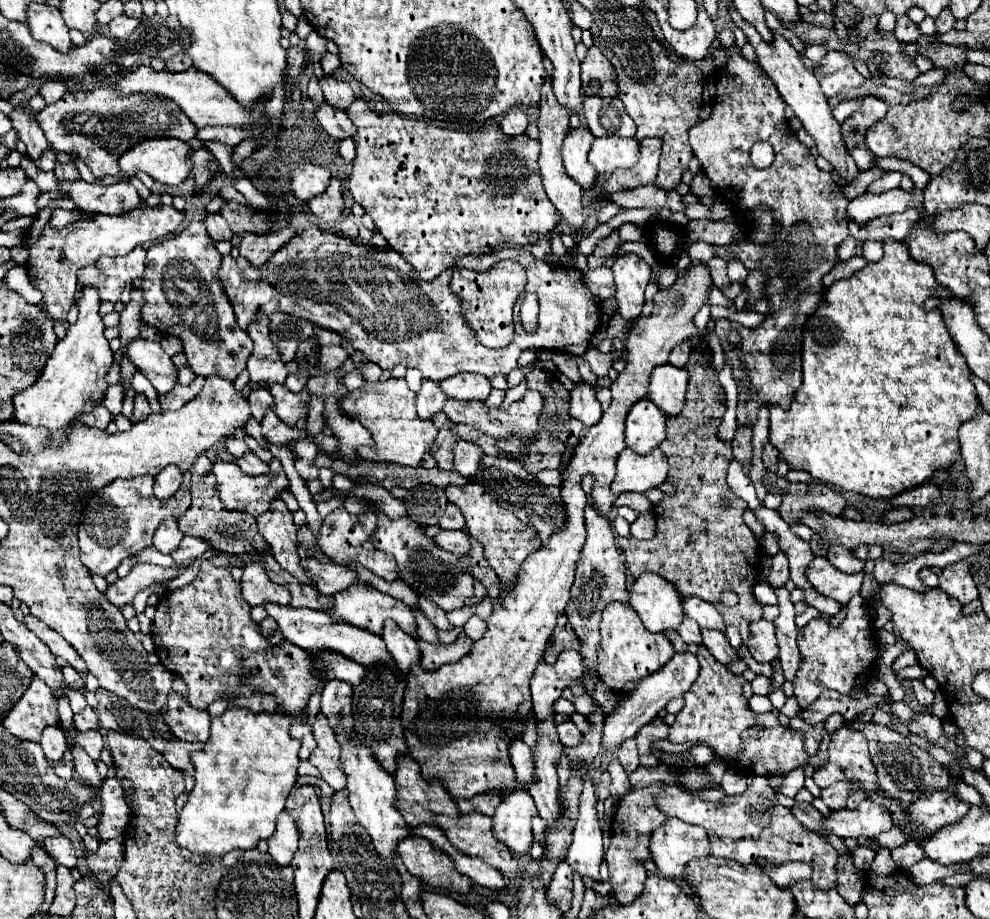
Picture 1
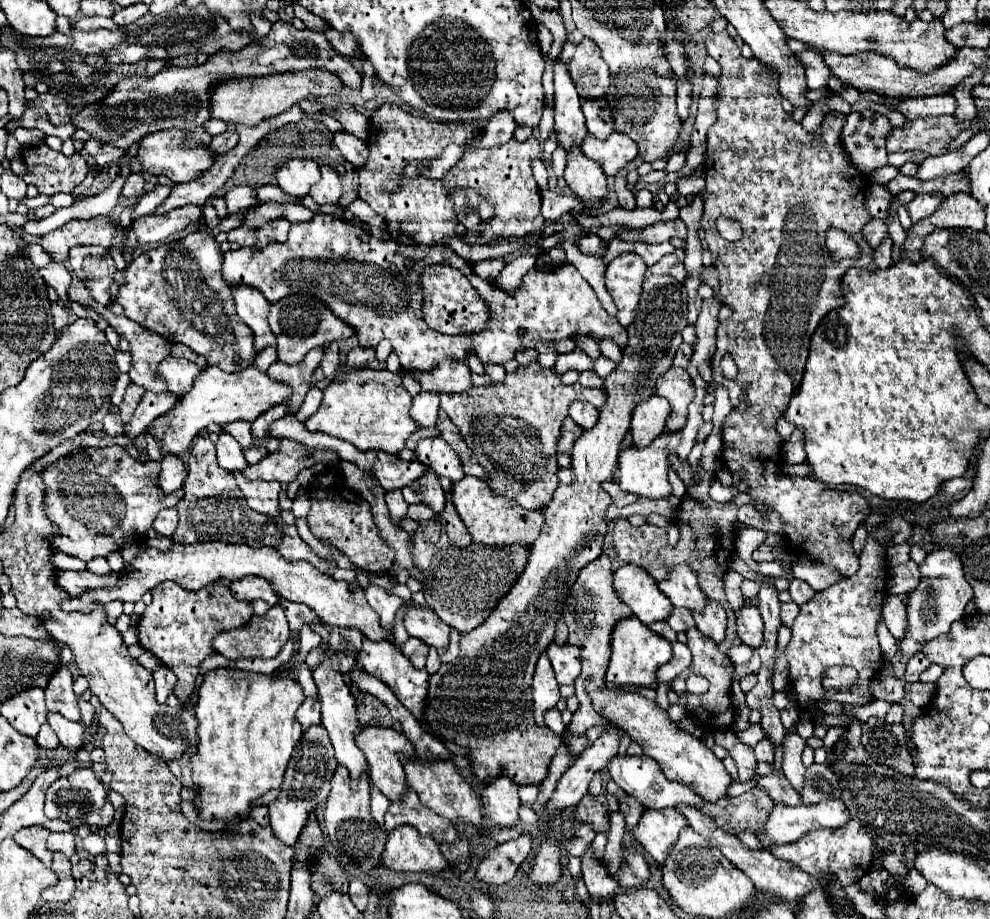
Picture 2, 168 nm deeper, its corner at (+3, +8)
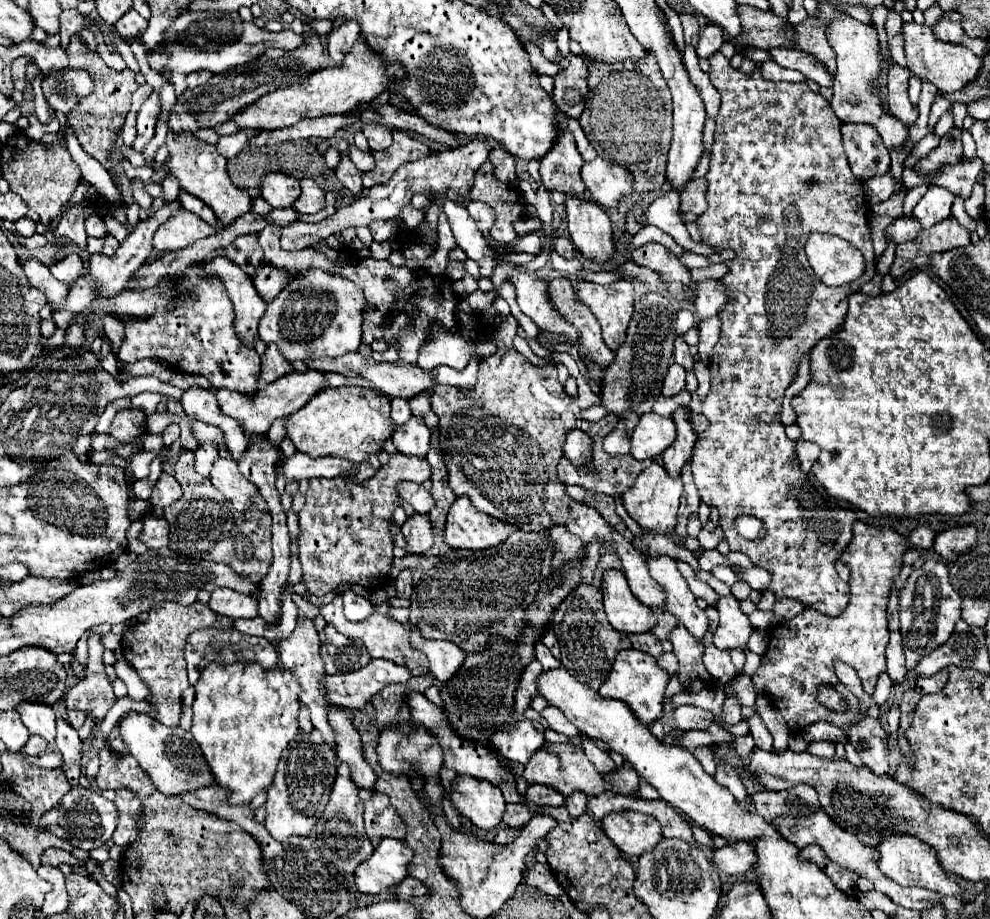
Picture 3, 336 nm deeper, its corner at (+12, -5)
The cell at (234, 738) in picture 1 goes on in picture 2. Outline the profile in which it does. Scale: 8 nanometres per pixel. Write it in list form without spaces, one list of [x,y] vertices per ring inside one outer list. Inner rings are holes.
[[[216,669],[206,673],[196,705],[198,739],[200,739],[198,753],[192,755],[190,763],[192,763],[192,779],[196,791],[196,799],[192,803],[198,809],[198,817],[204,821],[222,823],[222,829],[210,831],[212,835],[222,835],[222,837],[236,835],[236,827],[244,819],[250,819],[250,813],[258,805],[258,801],[268,791],[278,789],[282,785],[294,745],[302,737],[302,727],[296,721],[294,713],[304,699],[306,697],[298,681],[290,675],[270,677],[262,673],[244,673],[232,669]]]

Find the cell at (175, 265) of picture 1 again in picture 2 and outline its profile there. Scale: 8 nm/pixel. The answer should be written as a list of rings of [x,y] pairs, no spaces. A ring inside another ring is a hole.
[[[194,231],[180,241],[160,245],[136,257],[132,265],[126,269],[126,285],[120,287],[120,293],[114,301],[118,301],[124,307],[124,315],[128,319],[140,323],[142,327],[154,333],[160,333],[172,343],[188,345],[194,353],[202,355],[208,365],[216,365],[226,373],[236,373],[252,365],[256,355],[254,337],[250,329],[246,329],[246,325],[242,325],[242,321],[238,321],[236,317],[232,291],[222,281],[220,267],[222,267],[220,245],[214,241],[210,233]]]

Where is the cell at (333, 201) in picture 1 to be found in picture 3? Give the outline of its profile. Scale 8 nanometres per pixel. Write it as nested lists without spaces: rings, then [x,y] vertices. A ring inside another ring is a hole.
[[[301,180],[301,196],[293,204],[293,208],[301,214],[317,214],[325,208],[325,192],[315,186],[313,180]]]

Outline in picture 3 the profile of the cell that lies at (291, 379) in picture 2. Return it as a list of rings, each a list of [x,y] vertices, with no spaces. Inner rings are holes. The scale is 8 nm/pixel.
[[[267,346],[261,360],[263,360],[261,362],[261,378],[265,382],[273,382],[273,380],[293,372],[293,366],[283,358],[283,354],[279,352],[277,346]]]

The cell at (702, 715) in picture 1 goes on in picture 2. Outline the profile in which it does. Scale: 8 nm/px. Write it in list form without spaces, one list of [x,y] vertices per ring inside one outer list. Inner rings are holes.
[[[690,629],[686,631],[686,637],[688,637],[688,647],[692,651],[692,665],[678,677],[674,679],[674,685],[672,689],[676,693],[686,693],[686,687],[684,687],[684,681],[688,675],[696,673],[696,675],[702,675],[710,681],[710,689],[704,693],[704,695],[692,695],[688,693],[688,713],[696,715],[696,719],[712,729],[712,731],[718,731],[718,729],[728,729],[732,723],[734,723],[734,707],[732,707],[732,701],[730,701],[730,687],[732,687],[732,675],[734,675],[734,663],[718,649],[718,645],[706,637],[702,637],[702,633],[698,633],[698,629]]]

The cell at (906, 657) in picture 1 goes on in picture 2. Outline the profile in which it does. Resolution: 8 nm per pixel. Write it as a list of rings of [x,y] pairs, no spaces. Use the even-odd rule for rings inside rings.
[[[934,549],[928,553],[926,561],[920,565],[920,573],[920,585],[908,597],[908,633],[898,645],[904,657],[912,657],[920,649],[918,643],[948,633],[950,625],[964,615],[964,607],[972,599],[972,589],[964,577],[960,557],[952,549]]]

